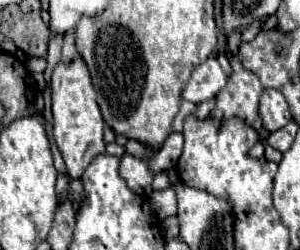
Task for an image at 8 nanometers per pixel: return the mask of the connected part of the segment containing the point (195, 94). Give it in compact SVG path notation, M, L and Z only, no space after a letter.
M209 57L191 73L187 87L183 87L181 91L181 99L187 99L199 105L209 97L217 95L225 87L225 83L227 83L227 75L223 73L221 65L217 63L215 57Z

